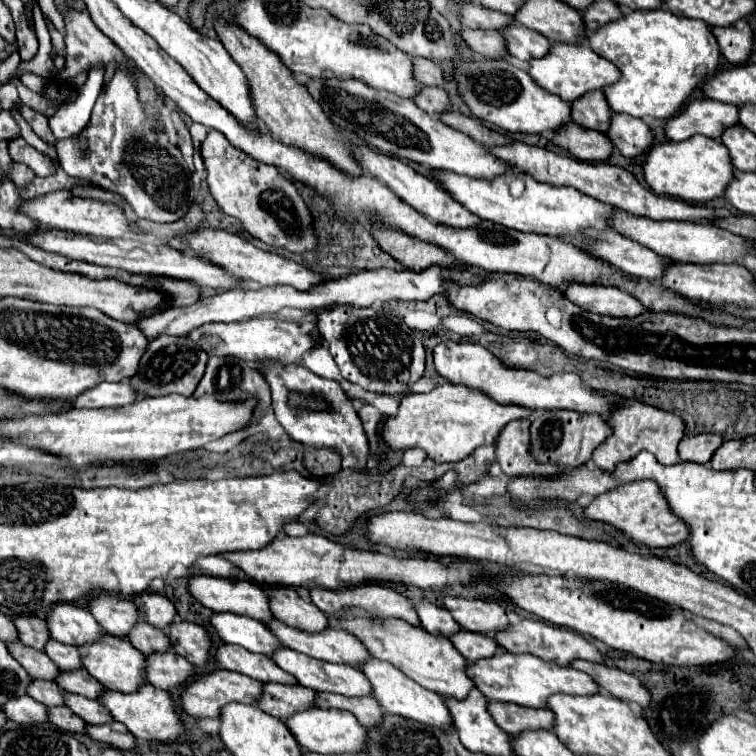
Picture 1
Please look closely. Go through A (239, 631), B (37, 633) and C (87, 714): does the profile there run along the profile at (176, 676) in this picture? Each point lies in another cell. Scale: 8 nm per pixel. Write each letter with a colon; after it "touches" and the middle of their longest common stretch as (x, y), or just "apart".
A: apart
B: apart
C: apart

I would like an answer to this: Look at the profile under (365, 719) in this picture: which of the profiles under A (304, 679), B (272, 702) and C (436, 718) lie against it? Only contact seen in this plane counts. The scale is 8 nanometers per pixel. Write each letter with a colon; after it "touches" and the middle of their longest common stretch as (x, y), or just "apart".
A: touches (343, 695)
B: touches (313, 699)
C: touches (377, 703)

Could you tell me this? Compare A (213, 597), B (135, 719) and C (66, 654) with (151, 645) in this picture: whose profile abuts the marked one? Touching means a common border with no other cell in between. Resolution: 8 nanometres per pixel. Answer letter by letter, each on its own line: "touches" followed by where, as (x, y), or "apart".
A: apart
B: apart
C: apart

